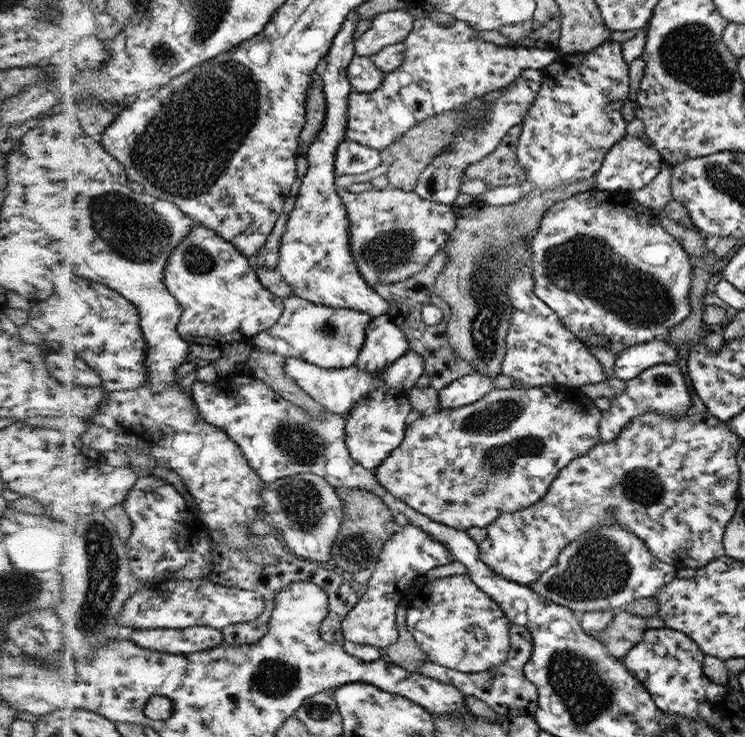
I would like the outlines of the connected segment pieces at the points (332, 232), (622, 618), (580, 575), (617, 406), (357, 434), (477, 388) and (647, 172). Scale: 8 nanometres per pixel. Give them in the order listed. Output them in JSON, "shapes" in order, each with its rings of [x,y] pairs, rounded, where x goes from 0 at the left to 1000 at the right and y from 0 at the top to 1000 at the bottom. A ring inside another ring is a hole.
{"shapes":[[[[475,15],[466,23],[460,39],[450,49],[444,68],[439,73],[436,94],[431,96],[439,168],[412,209],[416,218],[415,232],[399,266],[396,284],[388,289],[391,297],[380,323],[377,355],[372,365],[396,391],[397,400],[417,407],[421,412],[478,419],[503,431],[523,421],[523,414],[482,369],[482,358],[471,342],[467,282],[459,267],[451,263],[448,252],[448,244],[452,244],[450,210],[454,208],[455,195],[464,189],[467,140],[475,123],[464,94],[477,76],[478,54],[474,43],[486,27],[483,19]]],[[[830,830],[821,843],[821,847],[813,855],[797,860],[803,868],[809,870],[815,883],[826,890],[828,894],[835,894],[836,890],[843,887],[852,874],[856,874],[863,867],[864,856],[868,856],[868,840],[843,830]]],[[[816,711],[787,723],[757,744],[745,768],[734,771],[710,796],[725,809],[780,834],[831,828],[851,814],[881,810],[909,783],[906,767],[881,757],[847,719],[832,711]]],[[[885,494],[863,502],[862,507],[840,520],[838,531],[820,543],[820,552],[811,558],[809,567],[805,569],[805,598],[819,601],[820,597],[830,594],[848,569],[859,567],[864,560],[882,559],[901,566],[911,566],[921,562],[921,556],[926,554],[926,535],[923,535],[926,526],[918,516],[915,502],[909,497]]],[[[506,524],[486,541],[482,543],[472,554],[472,560],[467,564],[463,573],[463,601],[470,609],[470,619],[477,620],[487,635],[498,639],[514,628],[515,623],[526,612],[534,609],[545,592],[546,577],[549,574],[550,559],[556,556],[550,544],[542,537],[544,532],[519,524]]],[[[634,505],[589,529],[591,556],[604,558],[608,554],[639,547],[660,528],[663,528],[663,513],[650,506]]],[[[838,183],[819,205],[815,206],[800,240],[800,255],[815,261],[847,262],[872,250],[891,224],[890,210],[870,190],[858,185]]]]}

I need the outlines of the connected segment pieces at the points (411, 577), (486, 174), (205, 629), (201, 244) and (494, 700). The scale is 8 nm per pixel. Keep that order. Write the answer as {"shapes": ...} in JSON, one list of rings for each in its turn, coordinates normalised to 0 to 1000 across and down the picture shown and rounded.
{"shapes":[[[[545,711],[538,722],[532,722],[532,726],[519,734],[507,763],[502,765],[491,805],[460,841],[459,856],[463,868],[507,878],[511,882],[526,877],[534,868],[530,839],[542,803],[556,796],[561,784],[569,784],[574,773],[609,761],[612,761],[609,750],[596,739],[596,735],[585,734],[579,725],[569,723],[564,714]]],[[[701,168],[687,172],[655,212],[632,223],[621,233],[621,247],[643,242],[658,256],[667,252],[705,250],[707,239],[705,231],[697,224],[693,209]]],[[[255,849],[255,852],[183,853],[176,851],[170,866],[183,874],[227,885],[228,887],[255,889],[262,885],[293,879],[299,871],[297,853],[286,849]]],[[[271,304],[258,311],[258,318],[246,326],[230,347],[224,364],[224,387],[236,404],[247,414],[247,429],[240,440],[240,449],[247,461],[256,468],[285,468],[298,471],[302,465],[328,461],[328,456],[344,457],[362,448],[379,431],[385,421],[383,406],[358,389],[342,368],[338,353],[332,349],[311,327],[301,323],[294,315],[277,309]]],[[[686,845],[686,877],[681,894],[670,904],[655,910],[640,913],[621,913],[601,905],[583,901],[573,896],[568,898],[560,912],[574,920],[585,921],[596,928],[611,931],[623,943],[636,944],[651,953],[666,969],[677,973],[715,973],[723,961],[722,934],[706,919],[706,901],[713,896],[717,885],[717,866],[713,856],[703,848]]]]}

